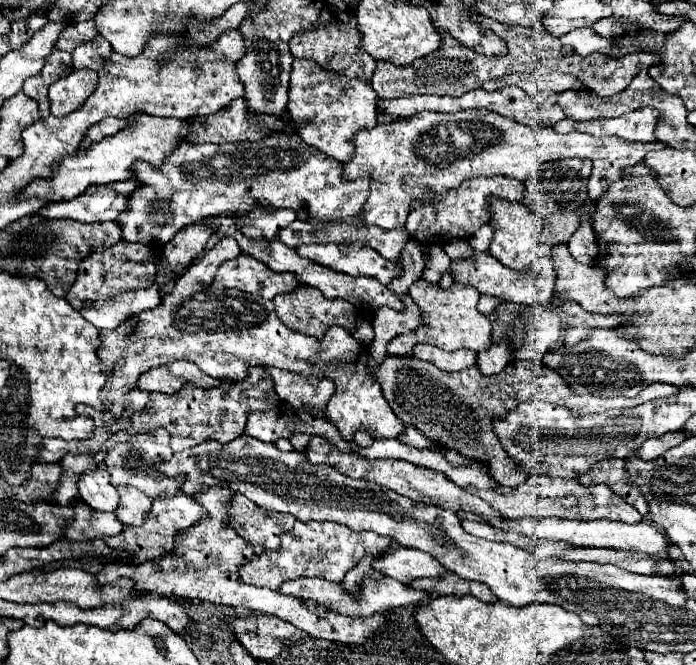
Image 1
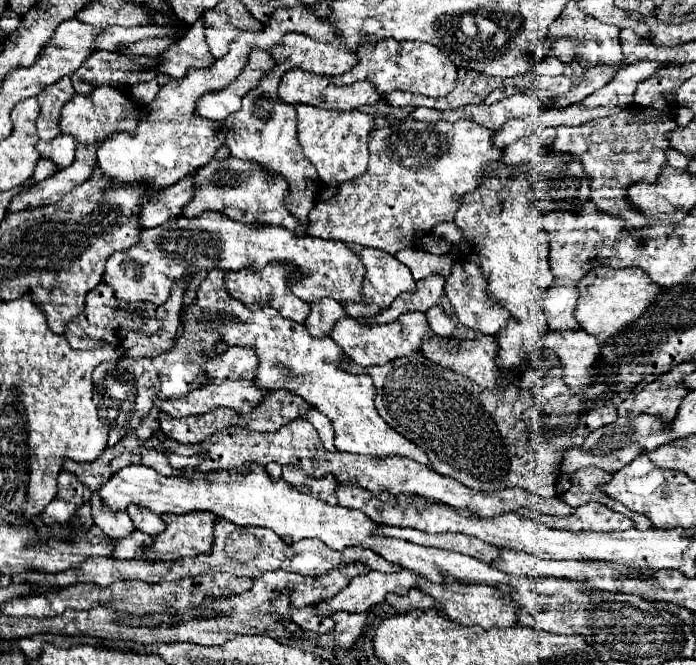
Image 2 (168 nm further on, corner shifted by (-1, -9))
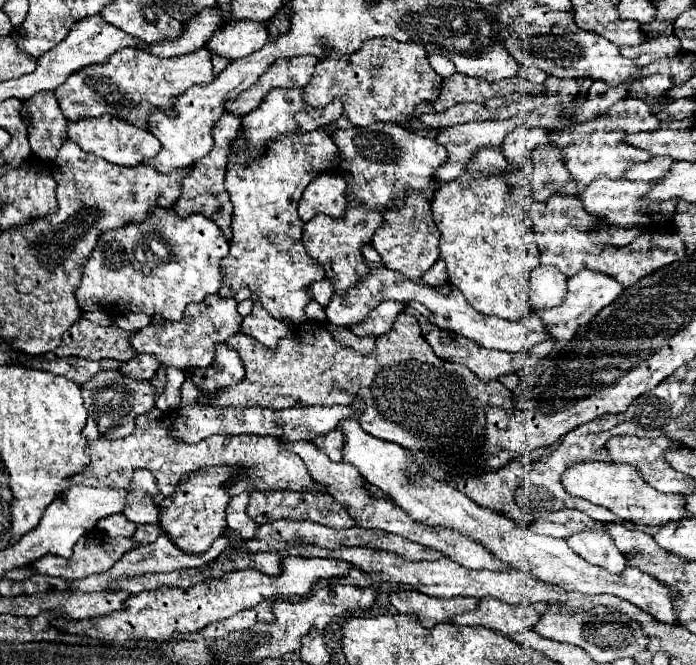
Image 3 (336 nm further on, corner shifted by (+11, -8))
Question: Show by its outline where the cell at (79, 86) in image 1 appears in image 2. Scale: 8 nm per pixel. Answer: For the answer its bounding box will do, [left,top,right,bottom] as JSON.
[60,87,140,145]

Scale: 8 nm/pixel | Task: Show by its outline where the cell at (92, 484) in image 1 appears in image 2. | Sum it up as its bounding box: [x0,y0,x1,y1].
[92,497,136,539]

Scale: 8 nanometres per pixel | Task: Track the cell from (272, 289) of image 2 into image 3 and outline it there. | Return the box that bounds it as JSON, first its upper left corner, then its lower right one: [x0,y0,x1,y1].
[218,130,338,326]

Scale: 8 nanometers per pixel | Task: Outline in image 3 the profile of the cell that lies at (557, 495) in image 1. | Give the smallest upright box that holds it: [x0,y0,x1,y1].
[566,524,626,572]

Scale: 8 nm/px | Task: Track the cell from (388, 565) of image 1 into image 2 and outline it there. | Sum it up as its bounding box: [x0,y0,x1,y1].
[316,569,418,617]

